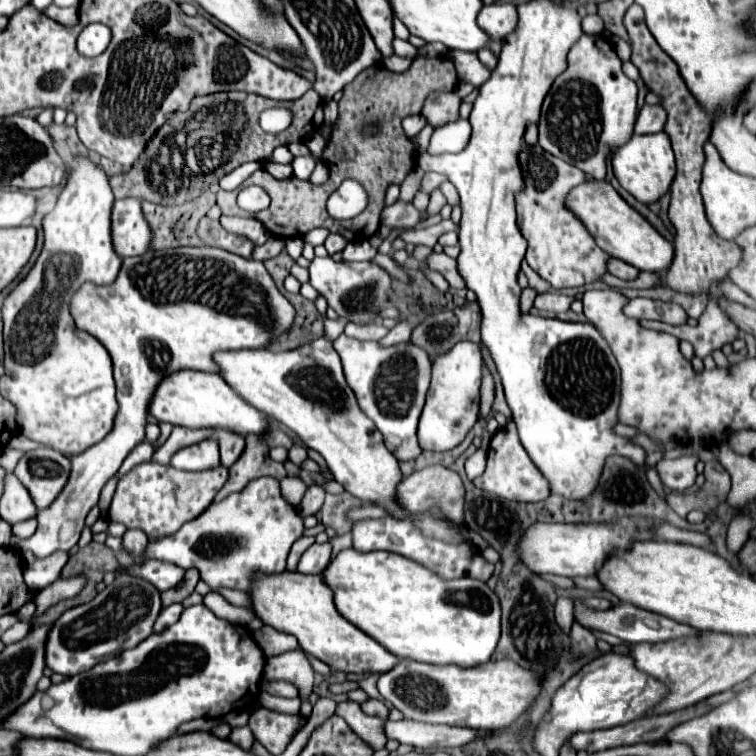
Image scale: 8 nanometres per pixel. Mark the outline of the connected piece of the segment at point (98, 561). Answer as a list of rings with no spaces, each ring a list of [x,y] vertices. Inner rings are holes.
[[[89,542],[85,548],[79,548],[71,560],[65,564],[65,568],[61,570],[59,578],[71,578],[71,576],[85,576],[87,584],[83,586],[83,590],[75,596],[75,598],[67,598],[61,600],[57,604],[53,604],[51,608],[47,608],[41,616],[35,616],[31,626],[39,626],[39,622],[55,622],[67,608],[85,604],[89,600],[95,598],[95,584],[103,580],[103,570],[113,572],[117,568],[115,562],[115,554],[111,554],[111,550],[107,550],[105,544],[97,544],[97,542]]]

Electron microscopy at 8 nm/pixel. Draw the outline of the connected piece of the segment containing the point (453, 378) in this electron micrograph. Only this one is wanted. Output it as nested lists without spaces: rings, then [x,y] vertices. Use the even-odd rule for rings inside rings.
[[[470,341],[457,342],[447,354],[433,360],[433,378],[427,402],[419,420],[419,444],[423,450],[445,452],[459,446],[479,420],[482,381],[481,345]]]

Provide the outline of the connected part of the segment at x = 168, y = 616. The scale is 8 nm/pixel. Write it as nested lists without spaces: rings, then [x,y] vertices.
[[[171,604],[171,606],[163,608],[157,622],[155,622],[155,632],[163,632],[167,626],[175,624],[179,620],[181,612],[183,612],[183,604]]]

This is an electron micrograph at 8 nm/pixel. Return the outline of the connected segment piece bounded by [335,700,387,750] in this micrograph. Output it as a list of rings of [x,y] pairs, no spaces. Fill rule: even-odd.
[[[345,700],[337,704],[337,716],[345,718],[345,722],[361,736],[367,744],[371,744],[375,750],[381,750],[387,744],[387,738],[383,738],[383,720],[375,716],[367,716],[361,706],[353,700]]]

